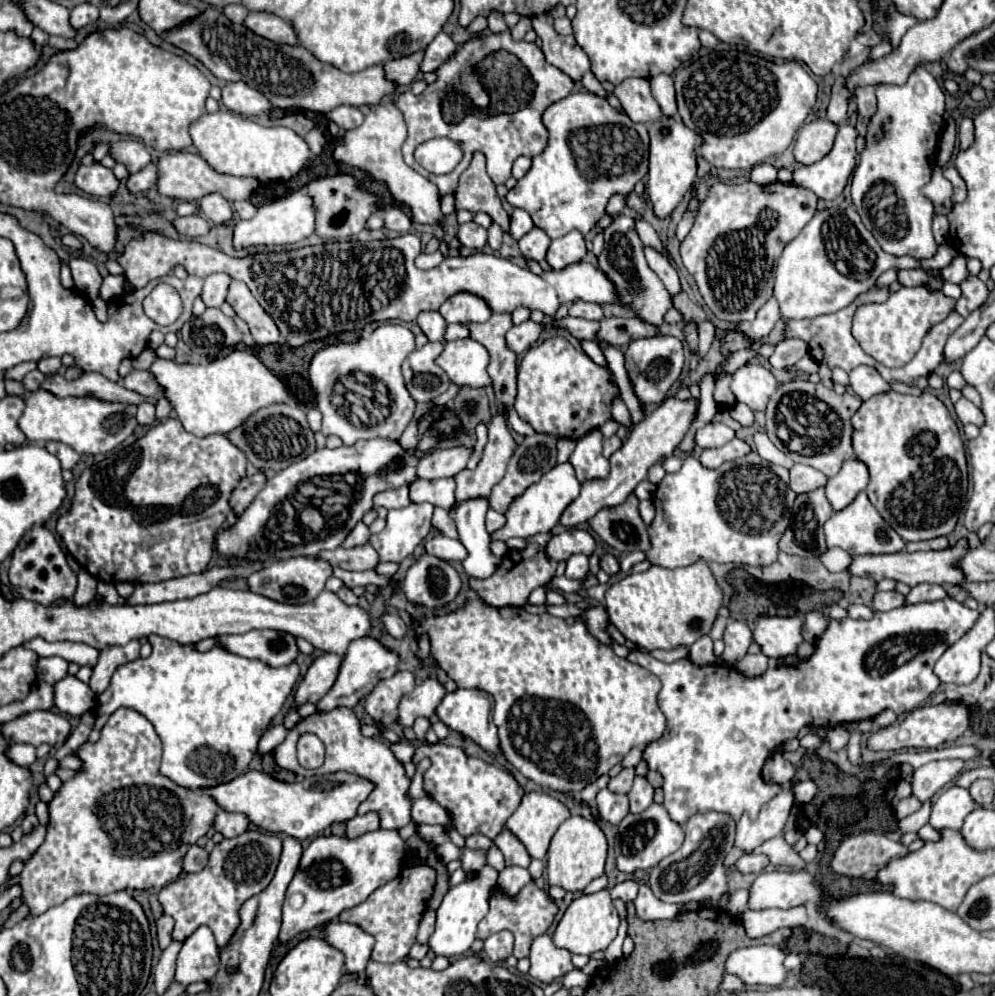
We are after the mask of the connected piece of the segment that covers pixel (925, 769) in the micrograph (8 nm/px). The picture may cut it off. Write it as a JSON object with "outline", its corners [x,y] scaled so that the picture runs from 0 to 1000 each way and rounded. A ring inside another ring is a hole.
{"outline":[[[958,762],[958,764],[936,764],[916,778],[916,788],[918,788],[918,798],[924,804],[930,804],[938,800],[944,792],[952,788],[952,784],[960,784],[970,770],[968,762]]]}

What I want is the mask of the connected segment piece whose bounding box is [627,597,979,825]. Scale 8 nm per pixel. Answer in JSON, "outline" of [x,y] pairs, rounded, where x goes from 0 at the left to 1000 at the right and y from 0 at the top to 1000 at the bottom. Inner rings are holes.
{"outline":[[[952,599],[952,601],[946,601],[946,603],[938,603],[938,605],[924,605],[924,607],[910,607],[910,609],[904,609],[904,611],[897,611],[897,613],[891,613],[891,615],[877,615],[877,619],[873,623],[869,621],[841,621],[841,623],[833,623],[829,636],[821,642],[819,646],[819,656],[801,668],[785,668],[779,670],[779,672],[771,672],[765,680],[749,680],[745,676],[741,676],[739,672],[731,670],[731,668],[711,668],[711,670],[701,670],[696,668],[692,662],[682,662],[682,664],[676,664],[676,666],[666,666],[666,664],[660,664],[658,660],[654,660],[652,656],[644,656],[644,654],[636,654],[630,662],[636,664],[636,666],[642,666],[644,670],[652,672],[654,676],[658,676],[666,690],[660,698],[660,706],[662,706],[662,712],[668,716],[670,720],[670,734],[664,742],[656,744],[650,748],[648,756],[646,756],[646,762],[652,766],[652,772],[656,774],[662,774],[666,778],[666,794],[668,794],[668,812],[672,814],[674,822],[680,824],[680,826],[688,826],[692,820],[696,820],[698,816],[711,816],[711,814],[723,814],[723,816],[731,816],[735,818],[739,824],[743,824],[743,820],[747,816],[763,816],[765,808],[771,806],[777,798],[781,798],[785,794],[783,788],[771,788],[765,780],[765,770],[769,766],[769,762],[779,754],[783,752],[791,742],[797,742],[801,740],[803,732],[807,728],[813,728],[813,730],[829,730],[829,728],[841,728],[841,726],[851,726],[851,724],[865,724],[865,722],[877,722],[879,718],[883,718],[887,712],[895,712],[899,714],[902,718],[908,718],[908,716],[914,716],[918,714],[920,710],[924,710],[942,690],[944,690],[944,680],[938,676],[938,668],[940,664],[950,656],[950,652],[954,648],[958,648],[970,634],[974,634],[978,630],[978,626],[982,623],[984,615],[978,613],[978,611],[972,611],[968,605]]]}

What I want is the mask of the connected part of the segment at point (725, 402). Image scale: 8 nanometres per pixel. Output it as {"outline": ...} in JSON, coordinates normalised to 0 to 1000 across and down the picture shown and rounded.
{"outline":[[[729,377],[729,379],[719,383],[717,400],[723,410],[733,411],[739,405],[739,399],[737,399],[737,395],[733,391],[733,385],[735,385],[735,377]]]}

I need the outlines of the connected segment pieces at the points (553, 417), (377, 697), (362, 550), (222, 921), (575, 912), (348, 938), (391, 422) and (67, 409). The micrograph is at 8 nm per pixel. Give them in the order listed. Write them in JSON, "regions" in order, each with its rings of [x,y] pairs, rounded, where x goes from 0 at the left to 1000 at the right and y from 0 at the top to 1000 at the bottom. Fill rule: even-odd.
{"regions":[[[[556,338],[534,348],[522,364],[518,411],[540,435],[556,435],[562,441],[582,441],[590,433],[614,421],[614,403],[622,397],[620,387],[608,368],[598,366],[570,340]]],[[[399,674],[395,680],[381,684],[375,694],[367,700],[369,718],[385,730],[399,726],[399,708],[403,700],[415,692],[417,682],[413,674]]],[[[371,545],[359,547],[355,551],[339,549],[335,553],[321,555],[319,559],[331,563],[335,569],[343,569],[343,571],[349,571],[349,573],[369,573],[369,571],[377,571],[379,565],[381,565],[379,553]]],[[[246,834],[240,840],[224,842],[220,848],[216,848],[216,852],[210,858],[210,866],[204,874],[182,879],[180,883],[176,883],[174,887],[166,889],[160,895],[160,905],[164,909],[164,915],[176,923],[174,943],[186,945],[198,931],[208,929],[214,935],[218,949],[224,953],[232,945],[238,931],[242,929],[242,923],[240,923],[242,909],[248,903],[252,903],[254,899],[262,897],[272,887],[276,872],[278,872],[278,866],[280,866],[280,858],[282,858],[282,840],[280,838],[268,838],[266,834]]],[[[610,893],[596,897],[596,899],[584,899],[570,911],[566,923],[562,925],[562,929],[558,933],[556,947],[560,951],[570,953],[580,959],[594,959],[598,955],[610,953],[610,949],[620,941],[622,925],[624,923],[620,919],[620,913],[614,909],[614,901],[612,901]]],[[[333,925],[327,931],[327,945],[341,953],[347,959],[347,979],[359,981],[367,977],[369,967],[373,965],[375,955],[375,941],[367,937],[363,931],[345,927],[345,925]]],[[[389,322],[381,325],[381,328],[371,336],[371,338],[363,338],[357,344],[341,344],[341,346],[331,346],[327,350],[323,350],[321,354],[317,354],[313,368],[311,368],[311,381],[313,387],[319,395],[319,409],[325,415],[325,427],[323,427],[323,435],[325,437],[339,437],[345,441],[347,447],[355,447],[363,441],[391,441],[391,443],[401,443],[407,429],[411,427],[411,423],[415,421],[417,415],[417,403],[411,397],[411,393],[407,391],[405,385],[405,377],[403,377],[403,364],[405,360],[417,350],[417,338],[415,334],[403,324],[397,322]],[[357,372],[363,372],[373,379],[379,379],[381,383],[387,383],[387,389],[391,391],[391,399],[395,399],[395,411],[393,417],[379,429],[357,429],[351,427],[351,423],[347,423],[347,419],[339,417],[336,407],[333,407],[333,395],[335,388],[339,382]]],[[[33,393],[25,401],[25,413],[19,421],[19,429],[29,443],[35,445],[61,443],[81,457],[97,457],[116,451],[136,433],[138,429],[136,413],[138,413],[136,407],[126,407],[120,403],[110,405],[110,403],[97,403],[95,399],[59,401],[49,393]]]]}

